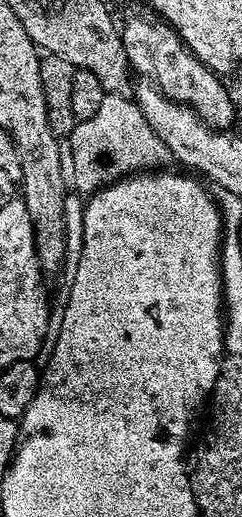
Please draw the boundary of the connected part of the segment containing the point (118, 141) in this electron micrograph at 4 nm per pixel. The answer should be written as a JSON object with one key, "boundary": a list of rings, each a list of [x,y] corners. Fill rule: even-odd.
{"boundary":[[[104,93],[101,107],[76,124],[69,140],[69,173],[75,176],[75,185],[83,195],[90,195],[121,177],[158,170],[172,160],[165,143],[161,143],[161,139],[153,135],[153,127],[145,123],[138,104],[130,96],[121,94]]]}

